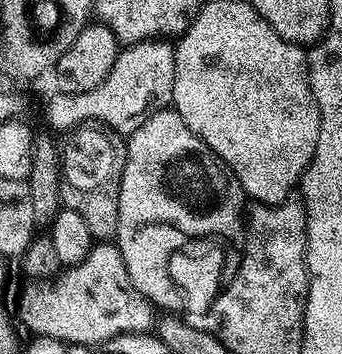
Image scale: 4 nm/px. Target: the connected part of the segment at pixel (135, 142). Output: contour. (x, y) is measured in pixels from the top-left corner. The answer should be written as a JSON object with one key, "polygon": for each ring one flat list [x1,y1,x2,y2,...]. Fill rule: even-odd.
{"polygon":[[174,109,149,115,138,130,127,136,126,142,128,152,118,193,118,229,114,242,122,253,122,261,126,261,126,273,130,273,134,289,138,289,153,308,164,313,180,313,185,310,184,298,168,275,171,255,189,240,223,241,236,234,239,236,246,196,231,169,189,129]]}

